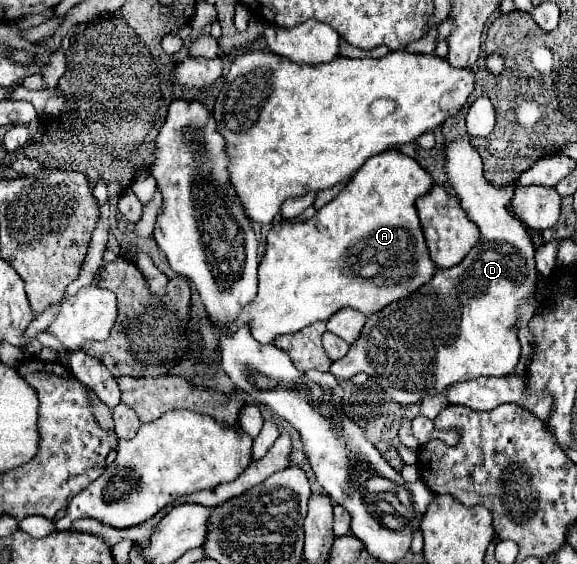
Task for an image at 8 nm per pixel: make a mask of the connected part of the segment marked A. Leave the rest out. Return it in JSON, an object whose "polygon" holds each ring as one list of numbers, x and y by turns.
{"polygon":[[390,149,382,155,370,157,348,181,342,193,326,203,312,219,284,219,276,223,266,237,266,253,258,267,258,295,242,311,242,317,232,325,232,331,242,323,250,323,256,341,272,343,276,335,296,333,314,321,326,321,342,307,352,307,370,315,426,285,436,271,436,265,428,257,416,213,416,199,432,187,434,179,414,159]]}

